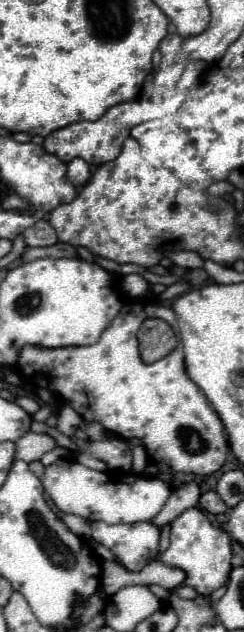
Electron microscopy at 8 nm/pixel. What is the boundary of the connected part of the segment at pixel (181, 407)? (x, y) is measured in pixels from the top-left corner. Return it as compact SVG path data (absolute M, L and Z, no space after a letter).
M134 301L120 309L98 343L56 349L26 345L20 349L16 365L26 379L62 397L82 419L96 421L118 437L140 439L152 461L166 463L172 471L212 475L228 455L224 425L198 385L188 379L182 349L152 365L140 359L136 333L148 317L164 319L172 329L178 329L174 311L168 305Z

